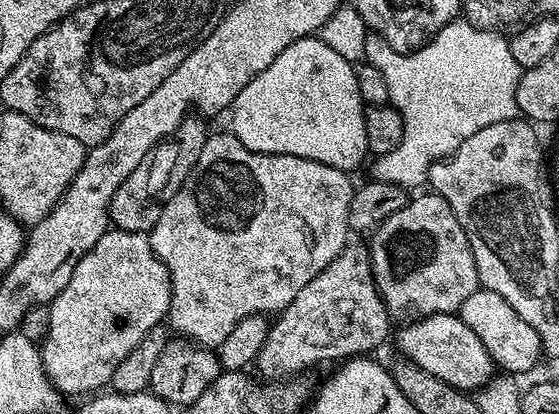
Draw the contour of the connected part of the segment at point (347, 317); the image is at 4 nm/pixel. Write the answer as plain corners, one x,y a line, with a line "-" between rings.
355,243
345,245
343,251
333,259
330,267
326,267
294,299
278,314
271,322
266,335
266,343
262,343
260,354
256,356
254,369
261,373
263,380
268,383
277,379
292,379
303,369
316,365
319,361
343,362
349,357
375,354
375,349
388,337
388,321
390,314
384,306
383,299
376,286
376,280
372,274
372,263
370,253

